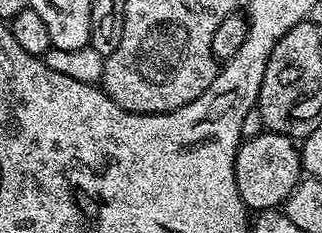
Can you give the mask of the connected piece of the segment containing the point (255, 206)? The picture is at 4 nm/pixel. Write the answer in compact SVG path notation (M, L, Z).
M263 130L258 137L243 140L236 150L234 181L238 181L238 193L249 212L259 213L279 208L302 178L300 147L286 135Z

